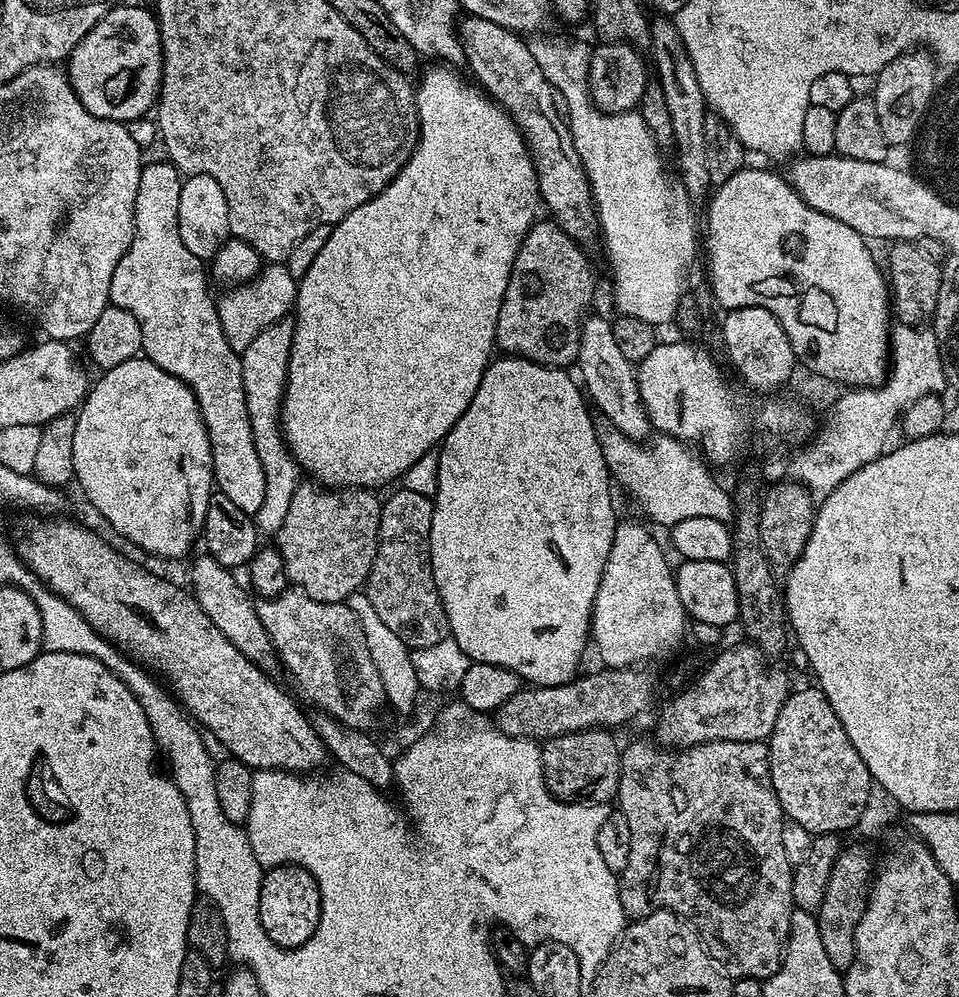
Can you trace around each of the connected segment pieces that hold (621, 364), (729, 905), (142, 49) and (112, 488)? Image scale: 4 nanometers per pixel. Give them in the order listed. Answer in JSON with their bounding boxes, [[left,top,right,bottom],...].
[[576,315,653,442],[618,740,794,981],[66,3,164,122],[74,355,214,560]]

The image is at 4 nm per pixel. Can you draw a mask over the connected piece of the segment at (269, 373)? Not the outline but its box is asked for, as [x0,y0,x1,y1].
[240,315,302,534]

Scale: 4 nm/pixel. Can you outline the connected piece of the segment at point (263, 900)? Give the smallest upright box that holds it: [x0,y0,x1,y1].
[258,864,321,948]

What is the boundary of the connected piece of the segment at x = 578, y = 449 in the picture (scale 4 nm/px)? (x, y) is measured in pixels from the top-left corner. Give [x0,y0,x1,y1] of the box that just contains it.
[430,355,618,686]

